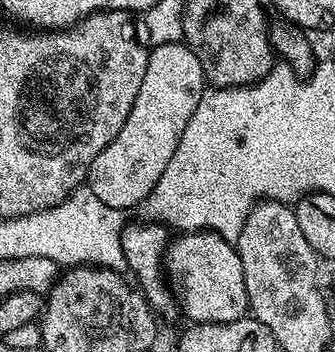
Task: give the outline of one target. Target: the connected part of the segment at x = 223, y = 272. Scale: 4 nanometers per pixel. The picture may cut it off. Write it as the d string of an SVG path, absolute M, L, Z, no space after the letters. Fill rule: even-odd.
M213 234L213 240L209 244L209 260L197 260L197 272L191 274L187 280L187 294L179 295L179 306L185 309L185 314L190 323L199 322L235 322L246 317L250 313L249 297L247 296L247 284L243 280L243 266L237 255L236 245Z

